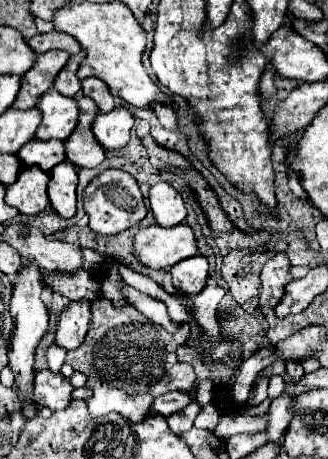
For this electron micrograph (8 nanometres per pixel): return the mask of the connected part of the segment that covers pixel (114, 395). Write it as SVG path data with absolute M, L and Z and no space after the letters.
M94 300L92 302L92 322L90 322L90 332L86 334L86 340L82 342L80 348L68 352L66 356L66 364L70 364L76 372L84 372L88 376L88 386L94 390L92 398L88 400L88 410L90 410L90 416L92 418L100 418L100 416L106 416L110 412L116 412L120 416L124 416L126 420L130 422L140 422L148 416L150 412L150 406L154 402L154 398L158 394L162 394L164 390L168 390L168 384L174 380L176 382L176 376L170 374L170 372L192 372L192 370L186 370L186 366L190 364L184 364L180 360L176 360L176 348L186 342L188 338L188 332L190 332L190 324L184 322L176 334L170 334L166 332L162 326L156 326L152 324L150 320L146 320L146 316L142 316L136 308L128 306L128 308L114 308L108 300Z

